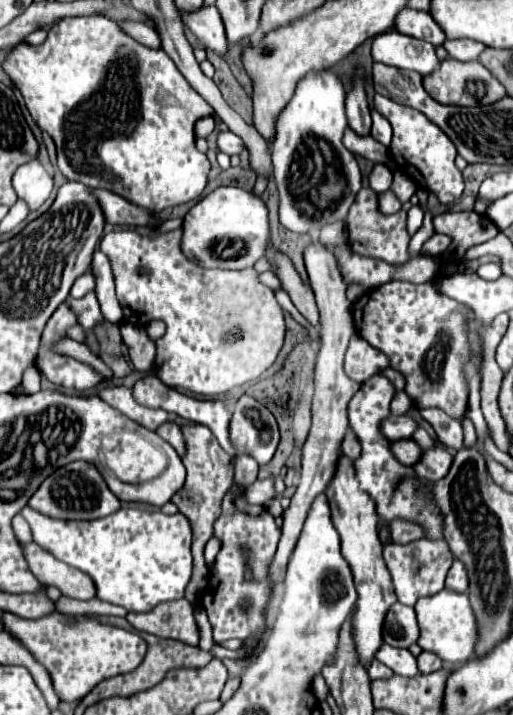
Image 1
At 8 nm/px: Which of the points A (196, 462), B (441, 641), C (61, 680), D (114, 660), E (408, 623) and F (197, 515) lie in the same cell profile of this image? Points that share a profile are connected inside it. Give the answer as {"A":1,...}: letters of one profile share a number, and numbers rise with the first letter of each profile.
{"A":1,"B":2,"C":3,"D":3,"E":4,"F":1}

